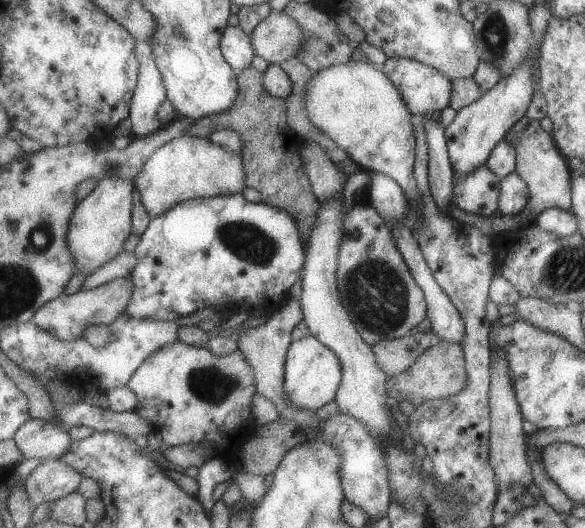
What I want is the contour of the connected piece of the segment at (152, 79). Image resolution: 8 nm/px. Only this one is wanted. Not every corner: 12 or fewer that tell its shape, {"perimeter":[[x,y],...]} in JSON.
{"perimeter":[[140,39],[141,76],[130,118],[143,138],[166,125],[169,91],[154,46]]}

